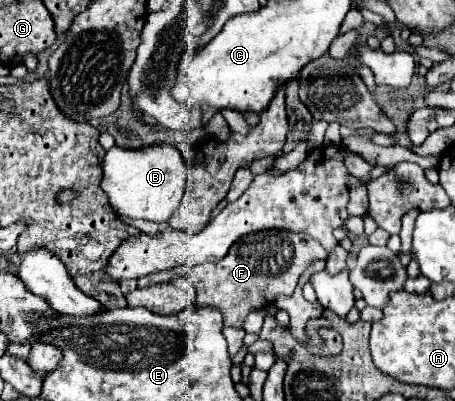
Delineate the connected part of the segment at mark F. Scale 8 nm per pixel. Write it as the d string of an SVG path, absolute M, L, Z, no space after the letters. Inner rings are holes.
M278 229L250 233L230 247L230 253L216 263L192 267L188 279L196 287L198 307L212 307L224 315L224 325L242 327L248 313L270 305L278 295L292 295L300 275L316 259L326 259L328 253L308 237Z

